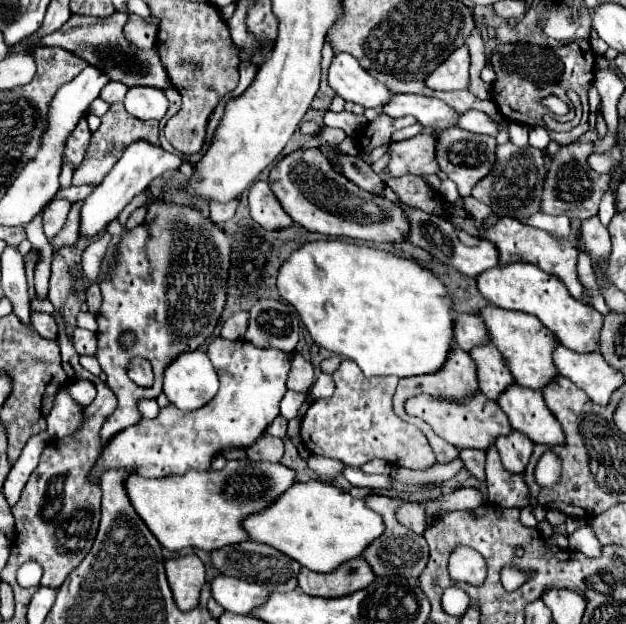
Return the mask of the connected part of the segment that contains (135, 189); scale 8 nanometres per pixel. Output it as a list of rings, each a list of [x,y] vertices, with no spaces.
[[[137,141],[133,145],[129,145],[121,159],[115,163],[115,167],[109,171],[109,175],[101,181],[101,185],[97,185],[85,199],[83,199],[83,205],[81,205],[81,223],[79,223],[79,237],[87,237],[87,239],[97,239],[99,233],[103,233],[107,229],[107,225],[111,221],[117,219],[117,215],[123,211],[123,207],[141,191],[145,191],[153,179],[161,177],[165,171],[173,171],[173,169],[179,169],[183,163],[189,163],[189,165],[195,165],[187,159],[181,159],[173,153],[167,153],[165,149],[161,147],[155,147],[147,141]]]

